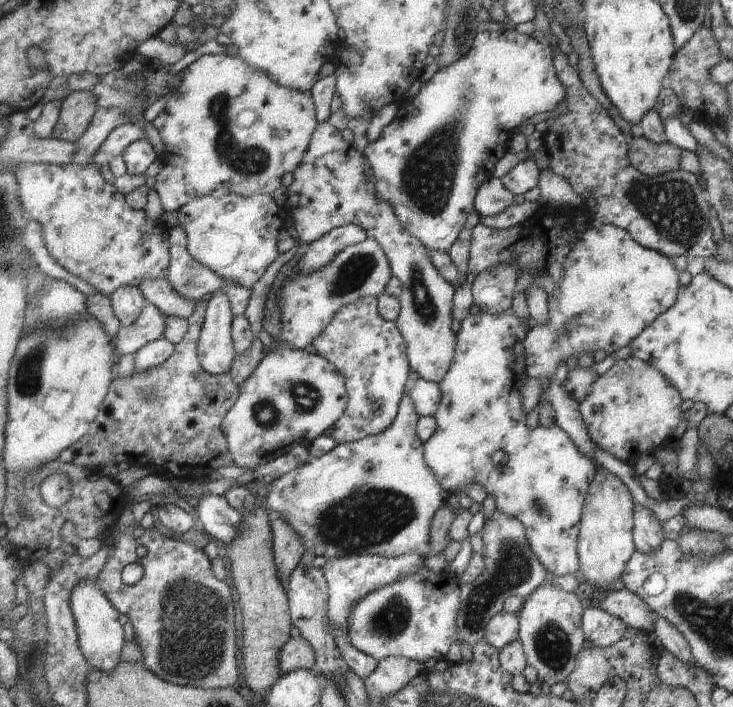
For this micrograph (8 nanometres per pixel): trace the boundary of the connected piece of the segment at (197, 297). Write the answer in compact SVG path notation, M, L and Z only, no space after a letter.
M181 226L171 230L170 244L172 258L167 280L177 294L199 303L203 296L228 288L229 281L193 256L188 248L187 234Z

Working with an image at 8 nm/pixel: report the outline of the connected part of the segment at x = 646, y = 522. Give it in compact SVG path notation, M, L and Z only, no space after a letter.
M633 503L632 518L632 542L635 551L647 554L662 544L662 526L649 508Z

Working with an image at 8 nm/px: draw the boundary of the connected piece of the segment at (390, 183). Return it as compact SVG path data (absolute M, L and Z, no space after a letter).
M482 21L477 26L471 50L455 64L445 70L441 68L417 96L403 100L397 118L383 130L379 140L368 141L363 153L375 174L372 192L394 209L403 230L428 249L449 253L462 234L469 214L476 210L479 188L495 174L495 164L509 153L507 144L513 130L542 112L553 112L565 99L566 86L559 80L554 52L547 42L517 32L512 24Z

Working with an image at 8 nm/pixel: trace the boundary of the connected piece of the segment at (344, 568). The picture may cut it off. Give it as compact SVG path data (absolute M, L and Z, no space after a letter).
M409 552L398 558L390 558L380 555L361 555L347 556L347 558L339 558L339 560L331 560L327 562L323 568L330 589L330 600L328 603L327 620L331 624L331 634L334 630L346 633L349 636L351 632L351 615L354 614L355 604L359 604L359 600L363 602L365 596L369 596L371 592L395 584L397 580L403 580L405 576L413 576L415 572L419 572L423 568L423 556L419 552Z

